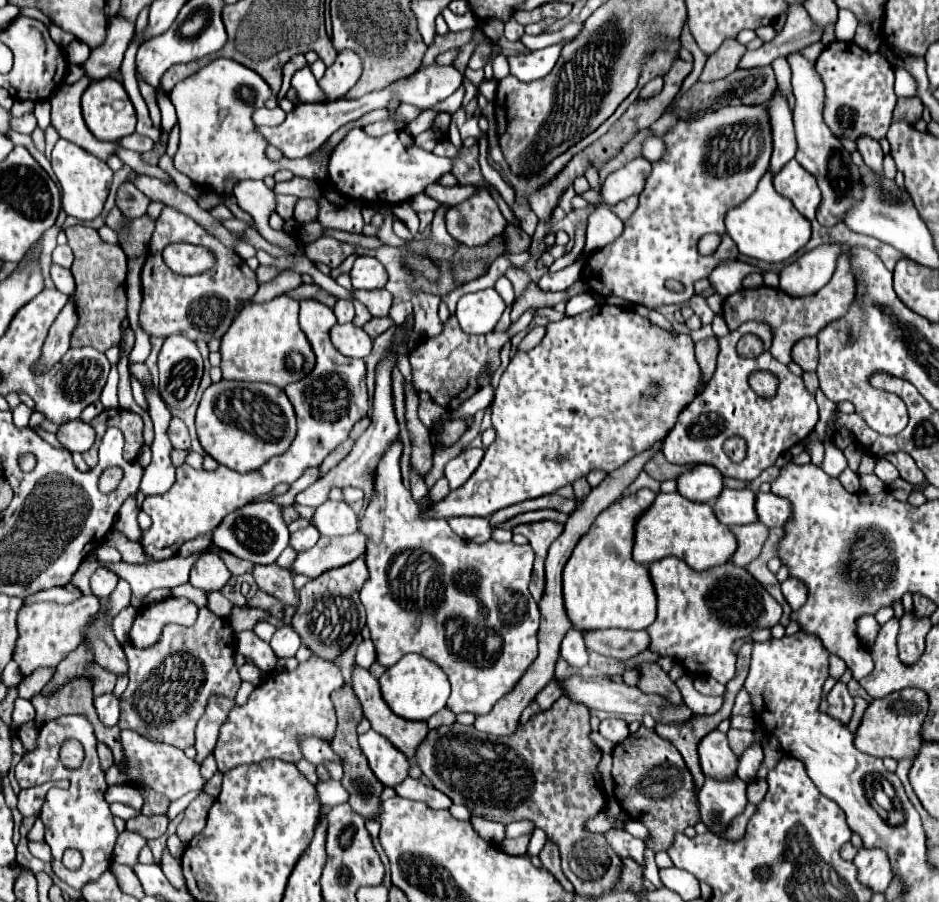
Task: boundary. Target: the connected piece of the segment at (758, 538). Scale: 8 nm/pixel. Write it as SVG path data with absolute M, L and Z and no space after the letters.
M752 523L752 525L740 525L740 527L736 525L730 529L738 539L738 549L736 549L732 561L736 565L746 567L750 561L754 561L760 555L762 547L768 539L768 527L764 527L762 523Z

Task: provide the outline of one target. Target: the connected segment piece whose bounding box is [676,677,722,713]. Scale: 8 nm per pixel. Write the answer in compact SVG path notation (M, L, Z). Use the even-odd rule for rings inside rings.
M680 677L676 681L678 689L682 691L682 697L684 697L684 703L694 709L694 713L716 713L720 703L722 703L722 697L704 697L700 695L694 685L692 685L692 679L690 677Z

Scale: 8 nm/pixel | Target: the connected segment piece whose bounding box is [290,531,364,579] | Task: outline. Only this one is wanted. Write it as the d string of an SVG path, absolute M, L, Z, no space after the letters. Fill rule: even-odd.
M360 531L348 537L320 537L316 547L298 553L290 571L312 579L328 569L354 561L362 553L364 553L364 535Z

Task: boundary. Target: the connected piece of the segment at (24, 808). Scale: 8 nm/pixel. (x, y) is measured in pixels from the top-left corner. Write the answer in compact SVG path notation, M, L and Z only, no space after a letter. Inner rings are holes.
M50 781L50 783L42 783L30 789L22 789L18 793L18 809L24 817L36 817L40 815L40 809L44 805L44 797L48 793L48 789L56 787L56 785L68 785L66 781Z

